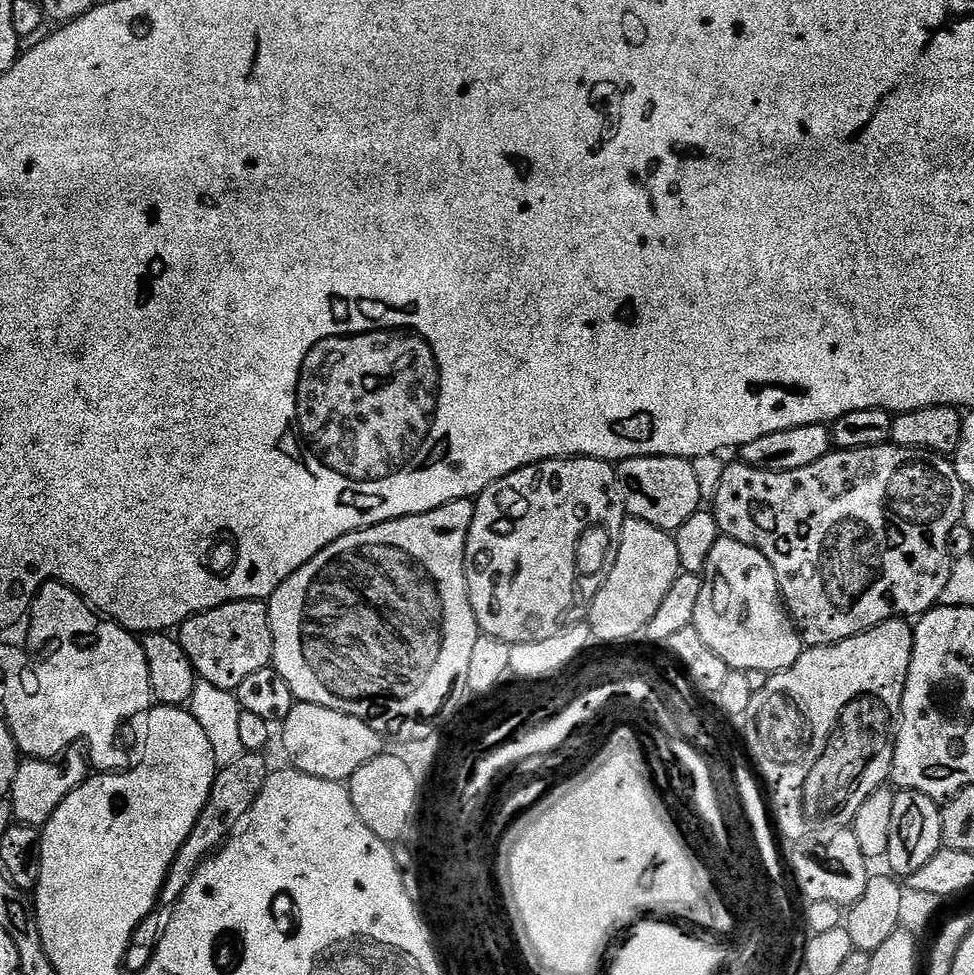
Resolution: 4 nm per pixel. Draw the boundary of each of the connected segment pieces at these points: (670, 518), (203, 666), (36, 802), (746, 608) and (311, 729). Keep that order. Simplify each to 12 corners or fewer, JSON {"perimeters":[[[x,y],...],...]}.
{"perimeters":[[[692,461],[615,465],[624,511],[675,534],[701,511]],[[235,600],[180,625],[197,677],[235,693],[272,664],[268,605]],[[83,747],[21,759],[10,793],[19,823],[44,825],[90,775]],[[721,535],[692,625],[738,672],[805,650],[774,566]],[[297,702],[278,740],[297,772],[348,782],[382,752],[380,733]]]}

